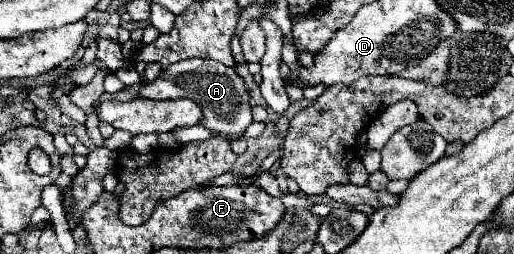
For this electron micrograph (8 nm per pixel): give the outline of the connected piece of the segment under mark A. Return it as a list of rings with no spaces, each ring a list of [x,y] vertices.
[[[212,59],[178,61],[162,69],[162,75],[154,83],[146,83],[140,95],[150,99],[192,99],[194,103],[198,103],[198,107],[202,107],[202,127],[228,141],[244,139],[244,131],[254,121],[250,93],[244,85],[244,79],[236,73],[234,67],[228,67]]]

